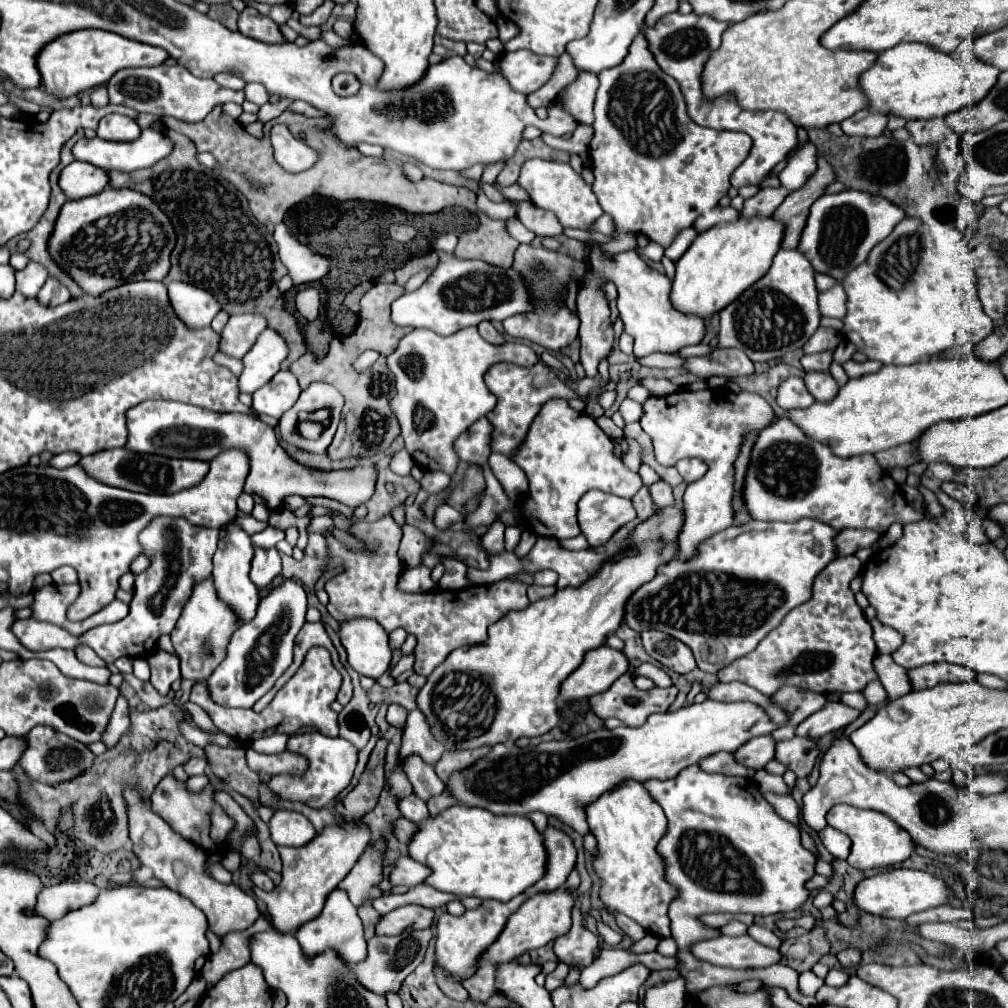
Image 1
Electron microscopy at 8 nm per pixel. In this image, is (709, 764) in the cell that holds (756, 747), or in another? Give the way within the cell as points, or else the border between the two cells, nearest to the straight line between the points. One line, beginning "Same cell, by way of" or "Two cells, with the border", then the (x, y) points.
Two cells, with the border (732, 752), (733, 756), (735, 756), (735, 760), (739, 764), (742, 764), (743, 766), (745, 766), (745, 768), (750, 768), (751, 770), (756, 771)

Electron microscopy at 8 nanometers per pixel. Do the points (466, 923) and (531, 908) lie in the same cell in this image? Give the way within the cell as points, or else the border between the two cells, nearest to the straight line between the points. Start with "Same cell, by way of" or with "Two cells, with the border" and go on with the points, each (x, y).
Two cells, with the border (463, 978), (468, 978), (474, 972), (481, 954), (499, 937), (509, 916), (514, 914), (521, 907), (521, 904), (527, 898), (530, 898), (533, 892)

